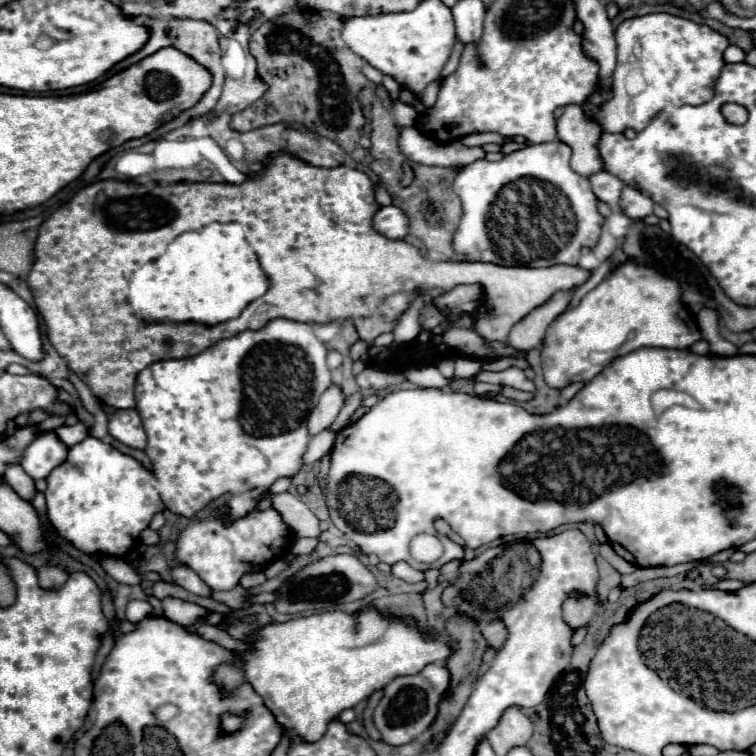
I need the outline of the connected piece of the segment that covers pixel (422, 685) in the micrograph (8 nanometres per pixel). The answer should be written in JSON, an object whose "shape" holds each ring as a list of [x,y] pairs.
{"shape":[[[428,663],[416,675],[392,679],[384,687],[384,695],[374,709],[374,725],[382,733],[382,741],[388,745],[404,745],[414,741],[422,731],[426,731],[438,713],[438,703],[448,689],[448,683],[450,673],[442,663]]]}

